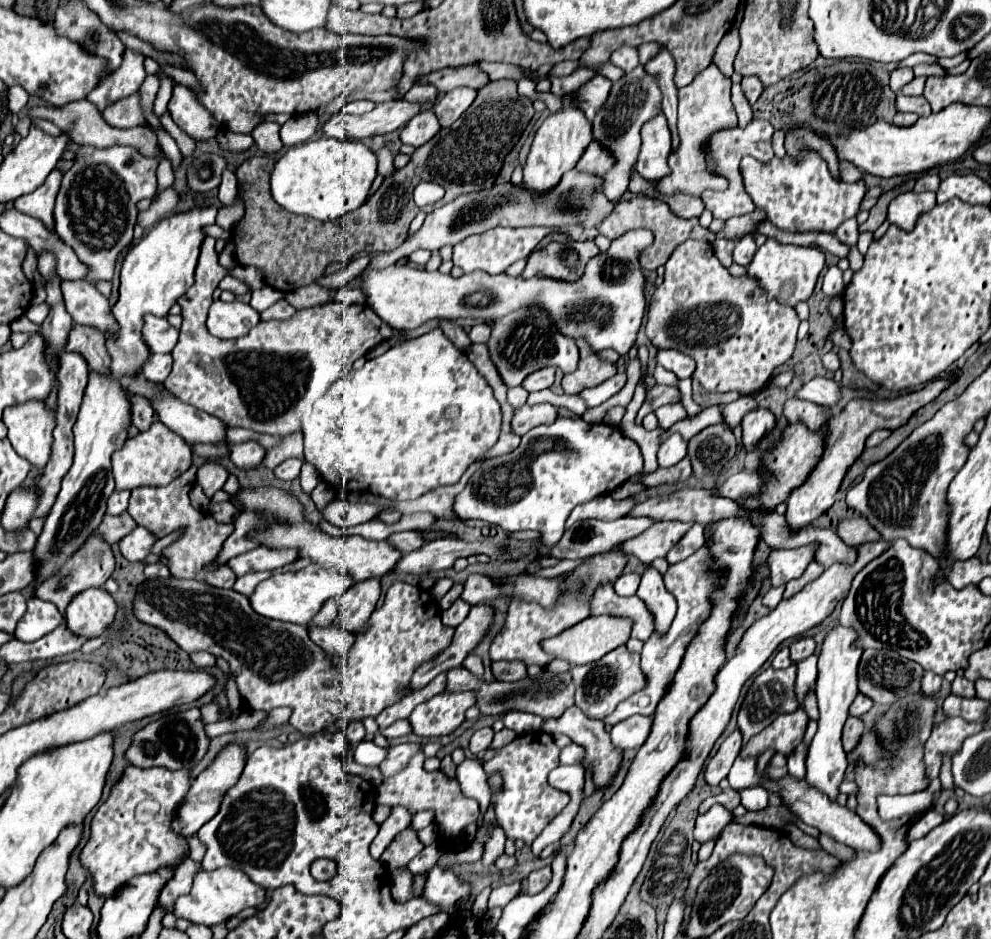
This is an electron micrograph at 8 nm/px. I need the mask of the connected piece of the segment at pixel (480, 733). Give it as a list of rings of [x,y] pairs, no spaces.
[[[481,728],[481,730],[477,730],[477,732],[471,736],[471,742],[469,742],[471,754],[477,754],[477,752],[481,752],[481,750],[487,750],[489,744],[491,744],[491,740],[493,740],[493,736],[495,736],[495,732],[493,732],[491,728]]]

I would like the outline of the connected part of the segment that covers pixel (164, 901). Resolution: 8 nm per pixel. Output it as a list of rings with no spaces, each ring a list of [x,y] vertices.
[[[185,860],[183,864],[177,866],[175,870],[175,876],[165,884],[165,888],[161,890],[161,896],[159,896],[159,906],[165,906],[171,910],[173,902],[177,896],[189,892],[191,888],[191,882],[193,882],[193,876],[197,874],[197,870],[201,868],[201,864],[193,862],[193,860]]]

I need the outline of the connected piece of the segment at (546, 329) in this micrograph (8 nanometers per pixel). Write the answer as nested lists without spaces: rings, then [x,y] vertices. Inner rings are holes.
[[[527,306],[527,308],[519,308],[499,320],[467,320],[469,326],[473,324],[491,324],[491,336],[487,340],[487,348],[489,348],[489,356],[501,376],[501,380],[505,382],[507,388],[515,388],[519,386],[529,374],[541,370],[541,368],[549,368],[549,366],[557,366],[563,370],[563,374],[573,372],[573,368],[577,368],[577,346],[575,340],[563,336],[555,322],[551,320],[549,312],[543,308],[535,308],[535,306]]]

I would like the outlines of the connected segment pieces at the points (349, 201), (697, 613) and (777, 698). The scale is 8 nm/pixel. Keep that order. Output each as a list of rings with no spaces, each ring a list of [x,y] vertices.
[[[317,138],[289,148],[271,172],[271,194],[275,202],[293,214],[311,216],[317,220],[337,220],[339,216],[357,210],[377,176],[377,158],[363,142],[341,144],[339,140]]]
[[[703,546],[701,550],[697,550],[693,556],[669,566],[669,570],[663,574],[665,580],[665,588],[675,596],[677,600],[677,616],[673,618],[673,624],[669,628],[669,632],[665,636],[651,636],[643,650],[641,650],[641,672],[645,676],[645,686],[635,692],[633,696],[629,696],[627,700],[623,700],[613,714],[609,714],[603,722],[605,724],[617,724],[633,714],[641,714],[641,716],[653,716],[659,700],[665,696],[667,686],[673,680],[673,674],[677,672],[679,664],[681,664],[681,656],[685,654],[685,648],[689,644],[689,640],[695,636],[697,628],[701,626],[701,622],[705,620],[705,616],[709,614],[709,596],[711,592],[717,588],[717,584],[723,582],[721,574],[711,576],[711,556],[707,552],[707,546]]]
[[[795,664],[789,666],[787,670],[767,668],[751,682],[751,686],[749,686],[749,690],[745,694],[745,700],[741,704],[739,716],[737,716],[737,728],[739,728],[741,736],[743,736],[743,746],[749,742],[751,736],[765,730],[777,716],[797,710],[797,700],[795,700],[795,692],[793,692],[793,680],[795,680]]]

